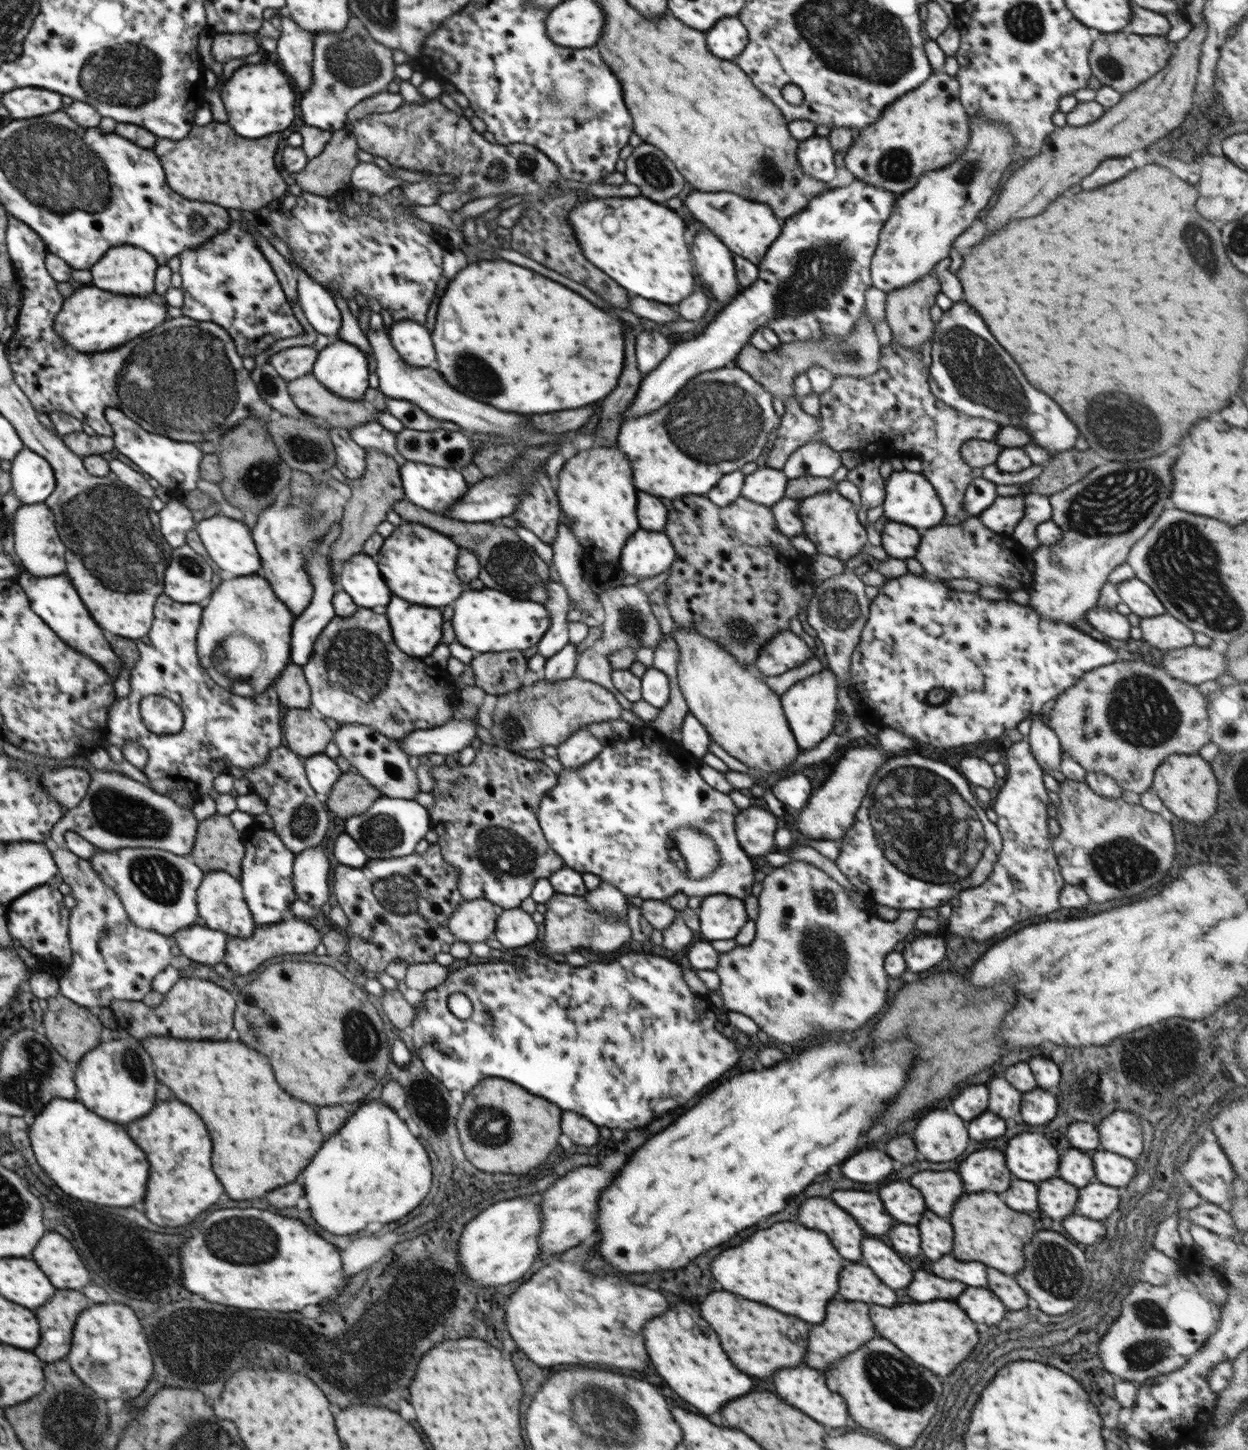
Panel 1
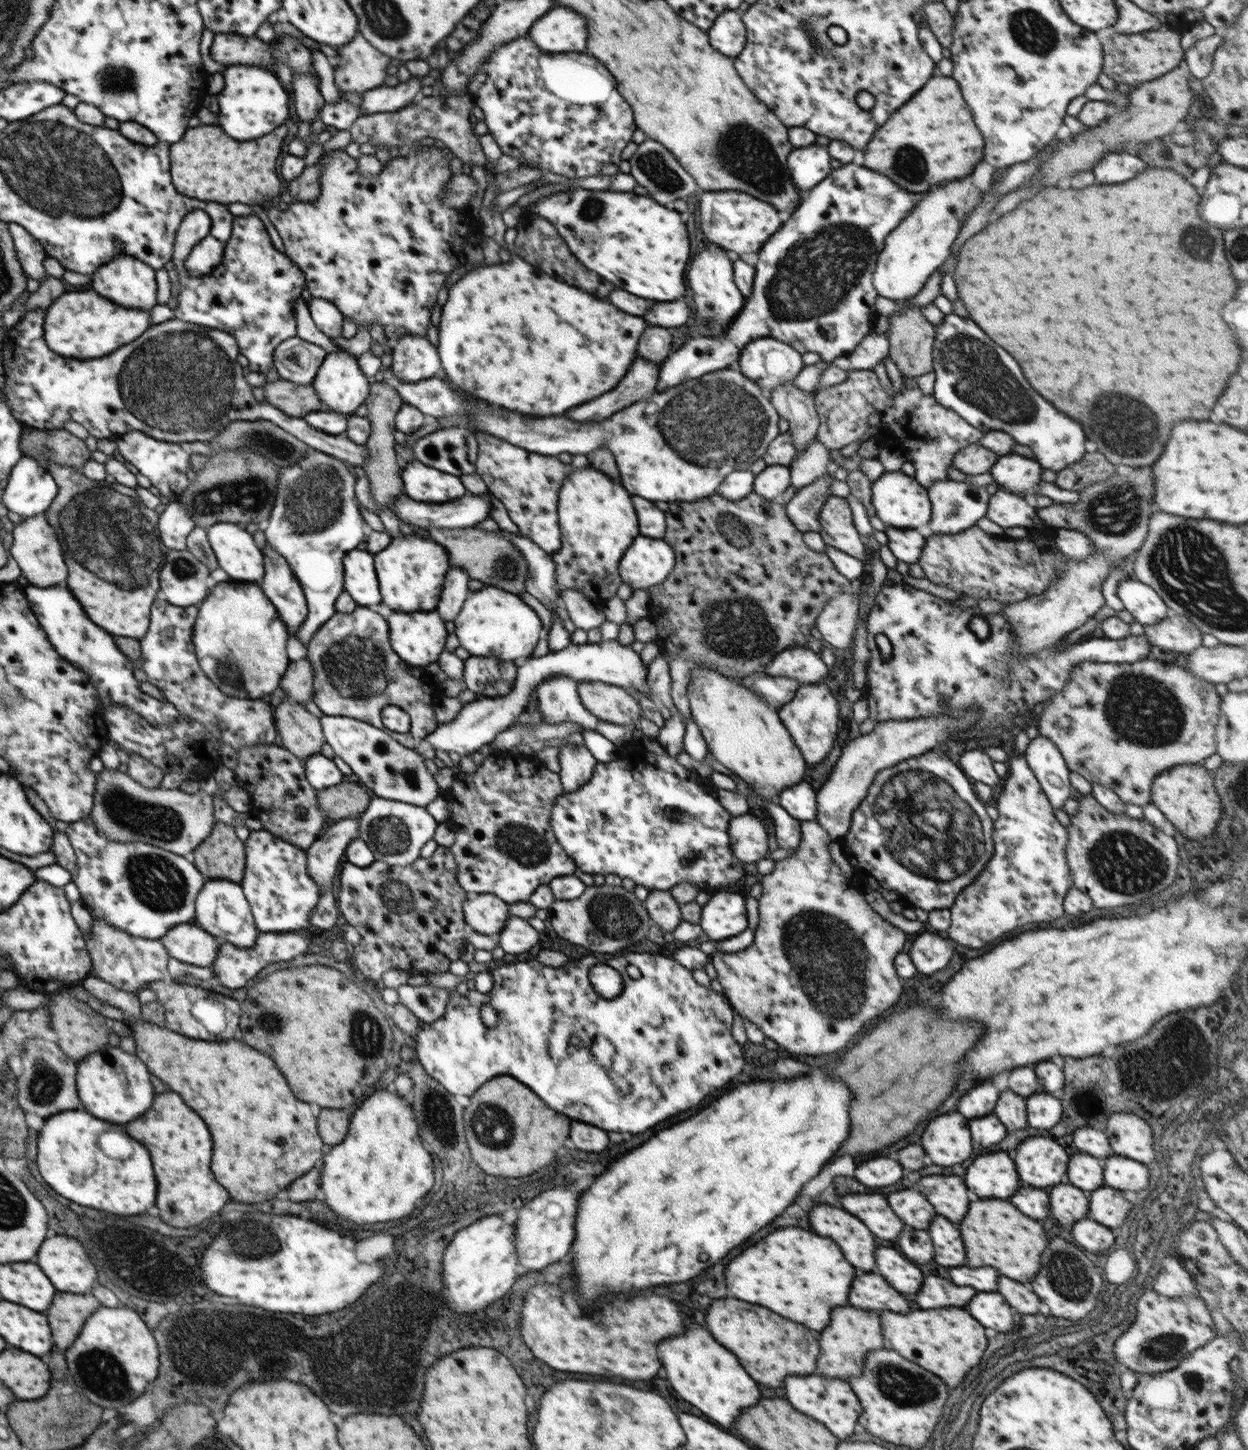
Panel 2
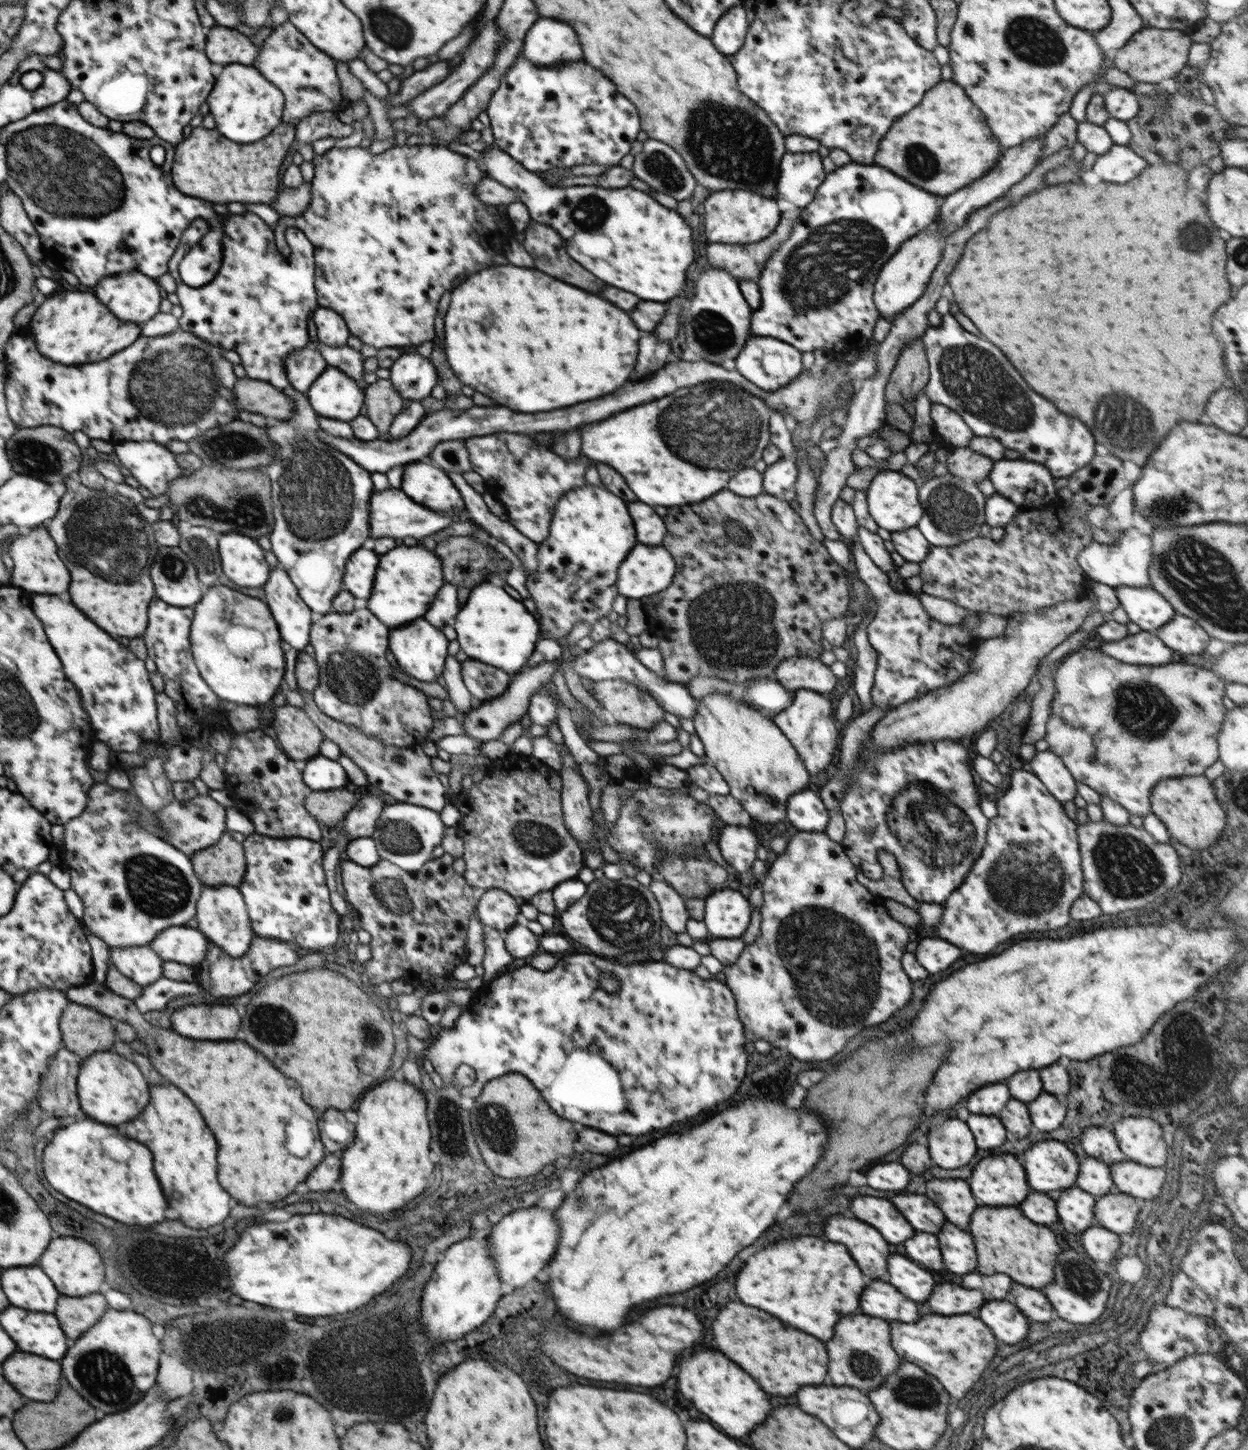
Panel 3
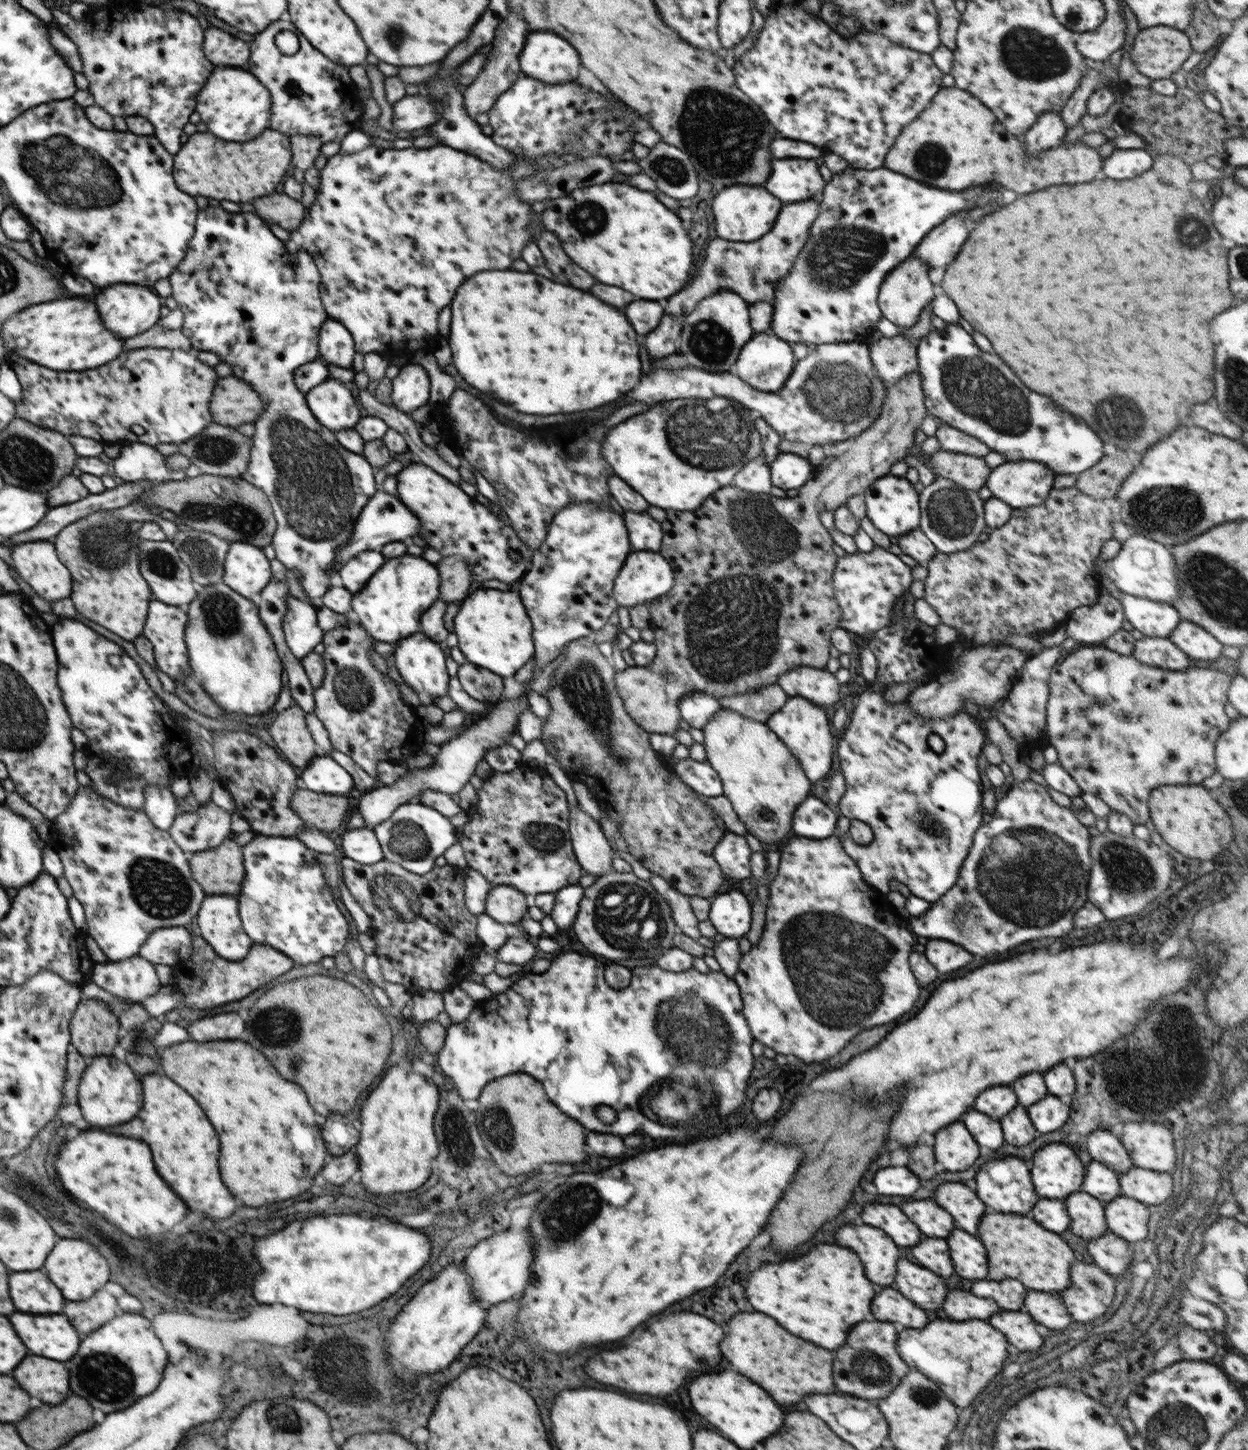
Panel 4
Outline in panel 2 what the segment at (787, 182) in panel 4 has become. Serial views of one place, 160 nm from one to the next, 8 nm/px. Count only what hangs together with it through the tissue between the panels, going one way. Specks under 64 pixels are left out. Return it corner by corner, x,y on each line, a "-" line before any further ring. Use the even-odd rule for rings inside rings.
811,144
792,150
788,156
788,168
791,179
804,195
813,186
827,178
833,170
830,167
832,157
827,147

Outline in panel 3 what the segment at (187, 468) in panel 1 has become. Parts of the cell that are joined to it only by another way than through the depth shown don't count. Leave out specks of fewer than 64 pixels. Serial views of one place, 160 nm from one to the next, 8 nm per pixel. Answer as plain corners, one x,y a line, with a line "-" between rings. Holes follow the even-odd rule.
153,440
124,441
117,443
113,451
118,462
124,468
128,468
128,472
147,488
154,498
165,494
169,482
183,475
183,468
178,464
177,455
165,445

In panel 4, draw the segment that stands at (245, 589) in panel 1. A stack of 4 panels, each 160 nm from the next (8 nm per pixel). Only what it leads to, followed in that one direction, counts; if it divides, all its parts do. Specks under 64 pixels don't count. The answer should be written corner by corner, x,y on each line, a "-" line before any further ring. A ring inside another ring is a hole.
226,583
203,586
185,609
189,665
202,688
226,713
264,715
274,709
282,690
283,662
259,617
257,599
234,592

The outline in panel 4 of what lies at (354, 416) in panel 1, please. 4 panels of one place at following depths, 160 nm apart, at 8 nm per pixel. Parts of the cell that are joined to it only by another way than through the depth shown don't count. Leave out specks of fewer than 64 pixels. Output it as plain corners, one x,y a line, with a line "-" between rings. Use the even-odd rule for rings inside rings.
230,375
215,382
209,409
214,423
237,427
254,422
264,403
249,384

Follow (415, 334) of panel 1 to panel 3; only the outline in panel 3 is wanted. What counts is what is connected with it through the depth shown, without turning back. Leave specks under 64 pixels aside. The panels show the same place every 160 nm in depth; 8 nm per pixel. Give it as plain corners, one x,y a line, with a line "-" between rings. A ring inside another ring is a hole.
415,348
402,352
390,368
390,373
389,380
396,392
410,400
429,398
439,381
438,372
431,360
415,353

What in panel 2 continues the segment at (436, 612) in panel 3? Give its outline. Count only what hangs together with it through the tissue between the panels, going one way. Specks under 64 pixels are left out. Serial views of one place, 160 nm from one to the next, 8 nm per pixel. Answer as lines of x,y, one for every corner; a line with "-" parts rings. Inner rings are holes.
463,568
446,574
446,582
443,584
444,590
440,593
438,608
436,608
442,620
454,621
454,618
458,616
458,612
468,596
468,582
470,582
470,577

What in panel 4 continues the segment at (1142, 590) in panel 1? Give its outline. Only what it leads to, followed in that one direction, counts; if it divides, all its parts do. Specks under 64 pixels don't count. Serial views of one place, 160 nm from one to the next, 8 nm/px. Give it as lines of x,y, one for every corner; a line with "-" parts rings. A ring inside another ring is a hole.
1125,592
1119,601
1125,619
1146,637
1166,638
1182,620
1174,606
1165,602
1154,602

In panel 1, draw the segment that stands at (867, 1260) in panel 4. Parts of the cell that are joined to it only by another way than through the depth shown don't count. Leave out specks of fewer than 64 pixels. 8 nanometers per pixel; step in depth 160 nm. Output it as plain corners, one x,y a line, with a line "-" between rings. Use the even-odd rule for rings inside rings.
808,1198
800,1206
800,1222
830,1236
832,1244
846,1260
862,1258
862,1230
856,1220
826,1198

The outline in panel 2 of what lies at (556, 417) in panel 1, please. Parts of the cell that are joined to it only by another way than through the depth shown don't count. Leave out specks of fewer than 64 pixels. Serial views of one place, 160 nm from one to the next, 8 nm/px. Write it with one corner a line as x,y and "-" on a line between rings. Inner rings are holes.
636,358
632,368
628,370
628,374
620,380
620,384
614,390
596,398
596,402
592,400
592,402
576,408
576,410
570,410
566,416
572,420
580,420
580,422
604,420
612,416
614,412
644,398
646,394
653,394
658,387
659,366
660,364
648,362
648,359

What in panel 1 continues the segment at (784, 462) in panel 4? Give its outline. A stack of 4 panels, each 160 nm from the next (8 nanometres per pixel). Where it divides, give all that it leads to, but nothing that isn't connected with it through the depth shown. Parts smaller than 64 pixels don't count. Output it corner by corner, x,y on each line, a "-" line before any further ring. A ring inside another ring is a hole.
761,466
745,476
741,495
760,506
772,507
785,497
788,477
783,470

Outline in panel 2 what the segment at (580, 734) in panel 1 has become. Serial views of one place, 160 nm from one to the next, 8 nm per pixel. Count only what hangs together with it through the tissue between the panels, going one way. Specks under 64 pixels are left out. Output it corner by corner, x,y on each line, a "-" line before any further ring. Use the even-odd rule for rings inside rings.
568,743
560,749
558,755
560,761
559,778
563,793
574,793
580,790
584,783
588,783
595,766
599,763
585,745

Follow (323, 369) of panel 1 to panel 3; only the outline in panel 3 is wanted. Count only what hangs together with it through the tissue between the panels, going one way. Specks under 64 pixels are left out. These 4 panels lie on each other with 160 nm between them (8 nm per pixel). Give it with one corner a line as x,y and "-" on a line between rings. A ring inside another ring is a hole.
330,366
310,385
305,395
318,416
347,423
360,415
365,403
364,390
358,383

